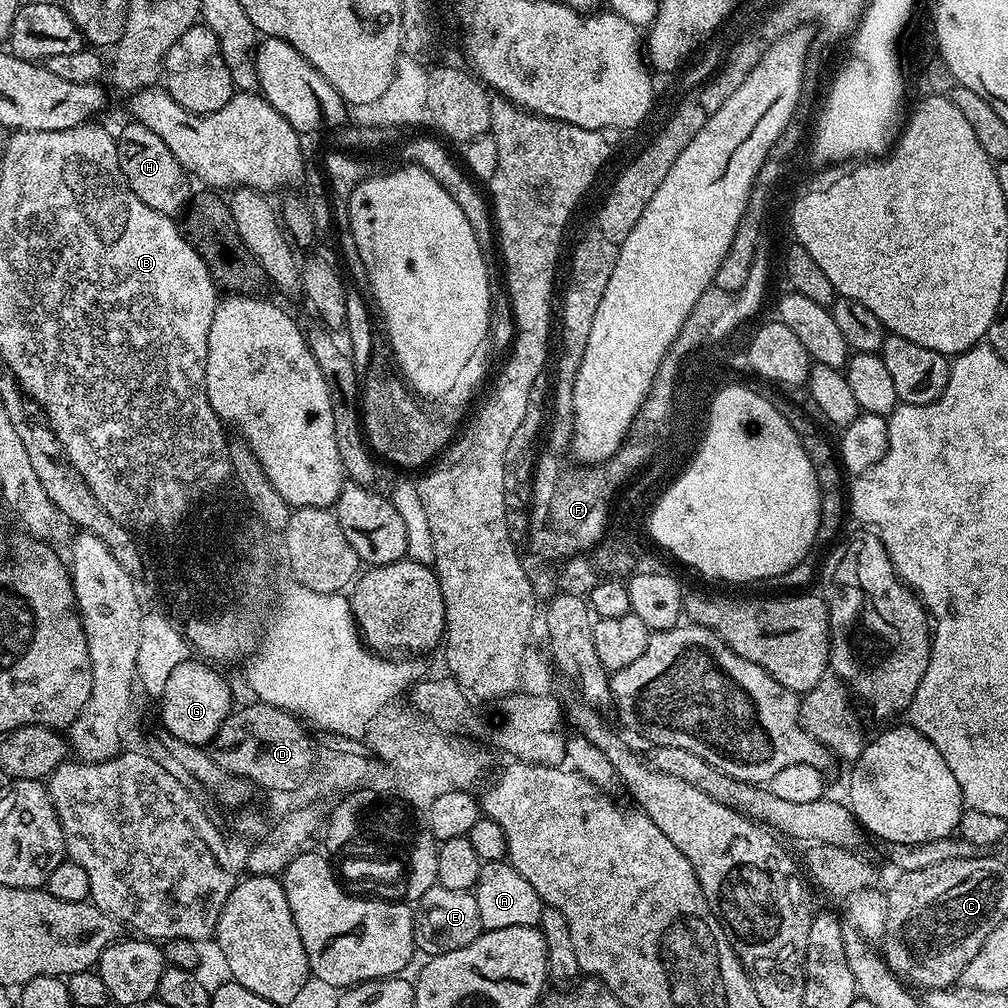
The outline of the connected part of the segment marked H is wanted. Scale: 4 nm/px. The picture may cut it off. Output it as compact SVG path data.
M128 122L128 125L118 132L116 145L118 162L130 190L134 190L134 194L138 194L138 198L142 198L146 206L158 210L163 216L175 217L190 199L190 176L178 162L178 158L170 154L170 146L166 146L166 142L162 142L162 138L154 134L154 130L146 130L146 126L135 122Z

